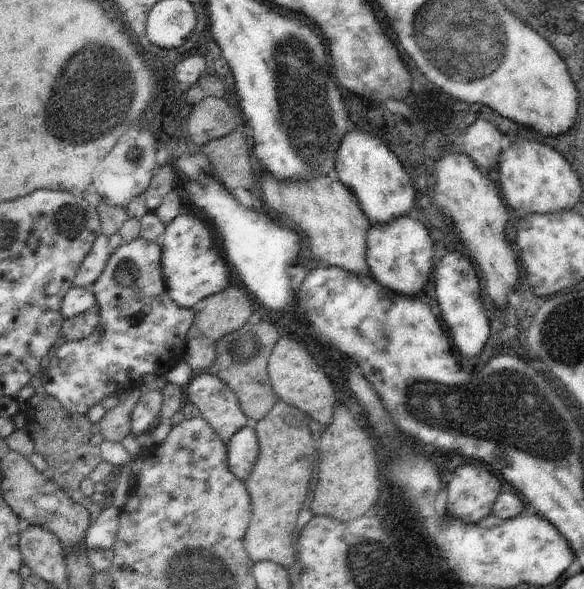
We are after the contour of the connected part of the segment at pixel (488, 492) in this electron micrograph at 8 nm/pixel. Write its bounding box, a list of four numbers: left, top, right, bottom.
[446,463,505,524]

